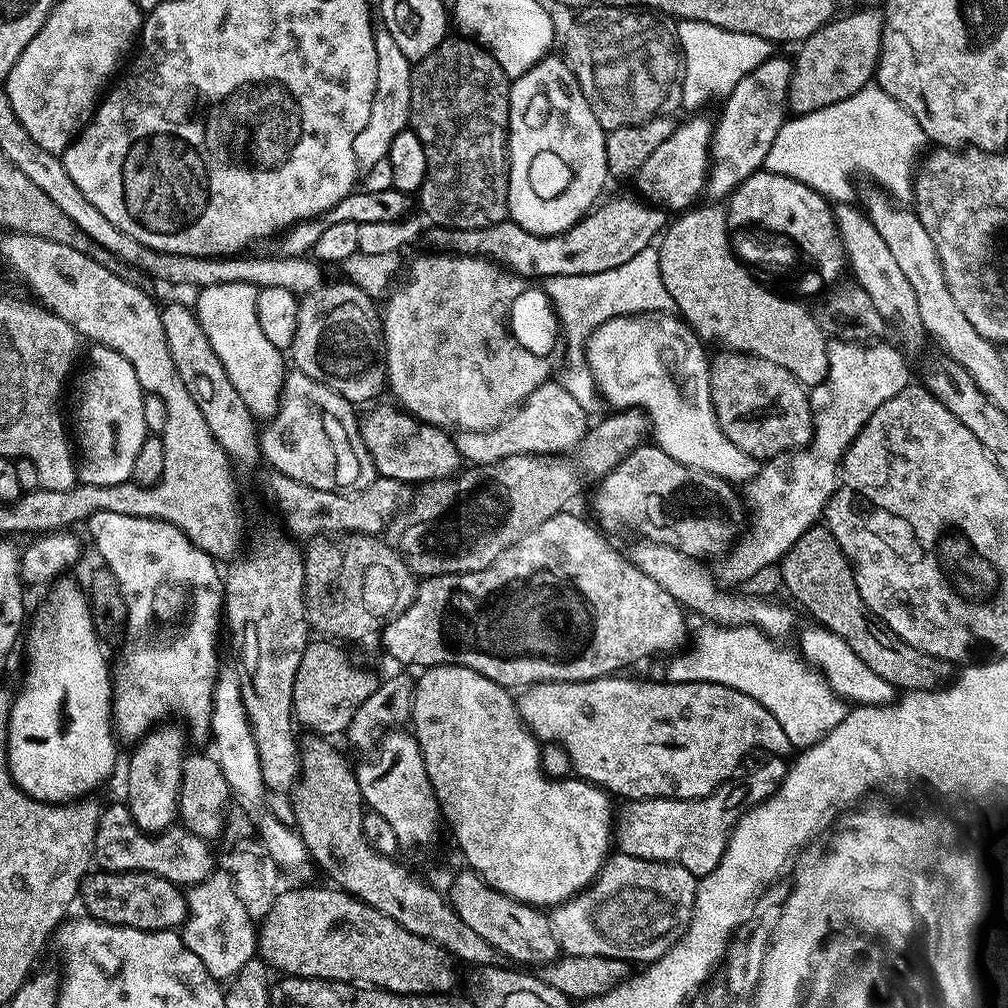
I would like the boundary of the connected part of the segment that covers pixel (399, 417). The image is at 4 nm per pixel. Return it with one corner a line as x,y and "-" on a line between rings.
392,408
374,409
368,417
363,417
360,426
360,437
379,475
419,486
429,480
445,480
461,471
461,454
455,439
445,429
422,424
415,416

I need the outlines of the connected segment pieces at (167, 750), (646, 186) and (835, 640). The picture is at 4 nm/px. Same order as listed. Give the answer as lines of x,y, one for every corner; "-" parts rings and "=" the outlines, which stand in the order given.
164,722
149,730
135,745
128,760
128,797
126,803
134,822
143,832
165,832
177,823
180,810
180,783
186,749
186,732
176,722
=
696,114
693,120
677,123
674,134
642,162
642,166
636,171
634,183
635,191
643,199
667,210
672,214
679,214
695,205
696,200
705,191
708,183
708,170
710,167
710,149
712,147
711,119
=
811,626
800,636
798,651
817,672
821,673
830,687
836,691
841,700
852,706
863,706
866,704
891,704
897,699
897,689
893,688
886,678
878,678
838,634
819,626

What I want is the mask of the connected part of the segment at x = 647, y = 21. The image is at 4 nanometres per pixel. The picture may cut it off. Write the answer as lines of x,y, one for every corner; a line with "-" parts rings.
599,4
597,8
582,8
575,13
572,25
568,28
568,33
563,33
564,52
562,59
570,66
571,72
576,79
576,86
582,90
584,103
590,106
593,120
597,120
601,129
613,132
622,126
638,126
642,122
650,122
659,116
672,116
675,108
681,107
682,98
682,78
684,77
684,59
681,56
680,40
677,36
677,25
667,16
660,15
659,12
650,12
643,8
607,8

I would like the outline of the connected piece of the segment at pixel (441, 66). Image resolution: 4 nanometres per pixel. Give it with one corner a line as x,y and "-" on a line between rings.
446,38
426,58
415,61
412,66
412,77
410,78
410,121
411,131
418,134
422,146
426,150
426,178
422,182
418,193
418,208
426,217
427,223
437,228
457,228
458,230
478,230
486,226
494,226
498,222
508,219
508,194
510,191
510,113
512,110
512,90
510,81
502,66
494,62
494,58
470,40
463,38

